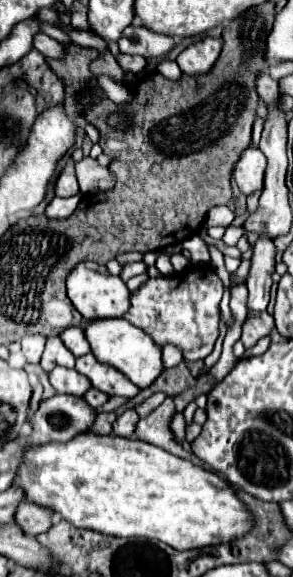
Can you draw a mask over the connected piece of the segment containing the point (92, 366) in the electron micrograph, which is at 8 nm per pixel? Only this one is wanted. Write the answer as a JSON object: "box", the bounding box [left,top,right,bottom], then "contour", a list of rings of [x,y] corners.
{"box":[75,353,139,399],"contour":[[[93,353],[79,357],[75,369],[85,375],[95,389],[107,395],[121,395],[131,399],[139,393],[139,387],[133,387],[133,383],[129,383],[129,379],[121,375],[121,371],[113,371],[113,367],[101,367],[101,363],[93,359]]]}

